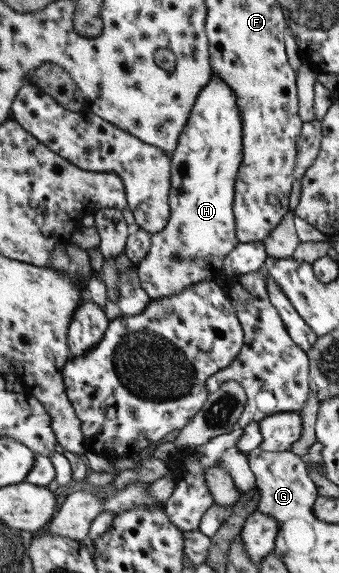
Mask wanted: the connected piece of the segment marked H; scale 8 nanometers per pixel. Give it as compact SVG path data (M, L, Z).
M212 74L209 78L207 85L203 86L203 89L199 92L196 97L195 103L193 104L189 119L183 128L183 133L179 136L178 144L173 150L173 157L171 157L171 169L170 169L170 218L163 231L154 233L151 236L150 248L147 255L135 265L139 280L141 281L141 288L144 289L150 300L161 300L161 298L175 296L181 294L185 288L199 287L205 281L216 281L219 280L223 275L222 262L224 257L236 246L240 244L238 237L236 236L236 223L233 206L234 206L234 187L235 180L238 176L240 165L242 164L243 157L243 124L242 124L242 113L240 112L237 96L235 92L228 87L228 85L217 75Z

